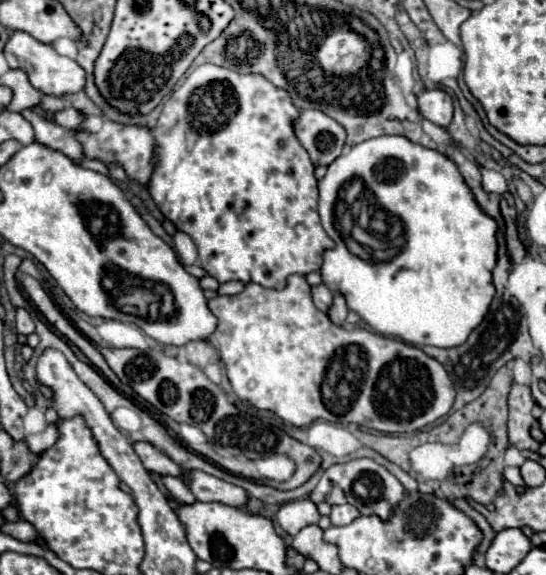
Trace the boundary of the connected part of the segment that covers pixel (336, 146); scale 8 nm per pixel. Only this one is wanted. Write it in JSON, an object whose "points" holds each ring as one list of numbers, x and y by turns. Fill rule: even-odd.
{"points":[[317,109,301,111,299,119,293,123,293,133,309,151,309,157,315,165,329,165,341,155,345,145,343,127]]}

